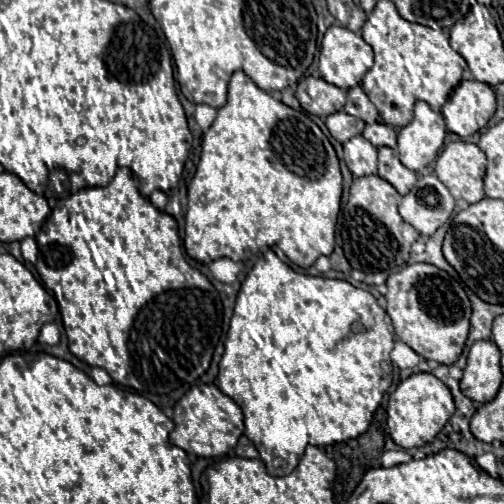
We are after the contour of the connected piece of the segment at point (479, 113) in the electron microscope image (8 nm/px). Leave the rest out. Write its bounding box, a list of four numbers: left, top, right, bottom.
[442,80,496,138]

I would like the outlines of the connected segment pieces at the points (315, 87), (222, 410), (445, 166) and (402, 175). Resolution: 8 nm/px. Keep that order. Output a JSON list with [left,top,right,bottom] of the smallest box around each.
[[296,76,346,116],[170,384,244,458],[434,142,486,204],[378,146,416,194]]

